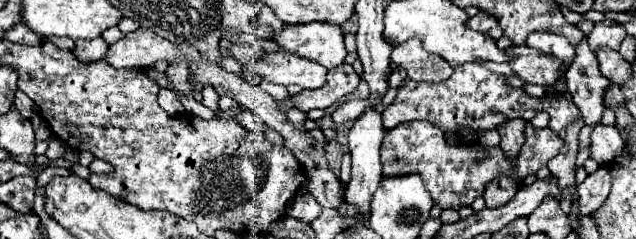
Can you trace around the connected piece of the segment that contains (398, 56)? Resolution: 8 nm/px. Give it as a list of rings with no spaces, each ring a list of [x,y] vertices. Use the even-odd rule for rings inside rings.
[[[409,39],[393,49],[391,63],[405,69],[413,81],[439,83],[453,75],[453,67],[443,59],[423,49],[421,41]]]

